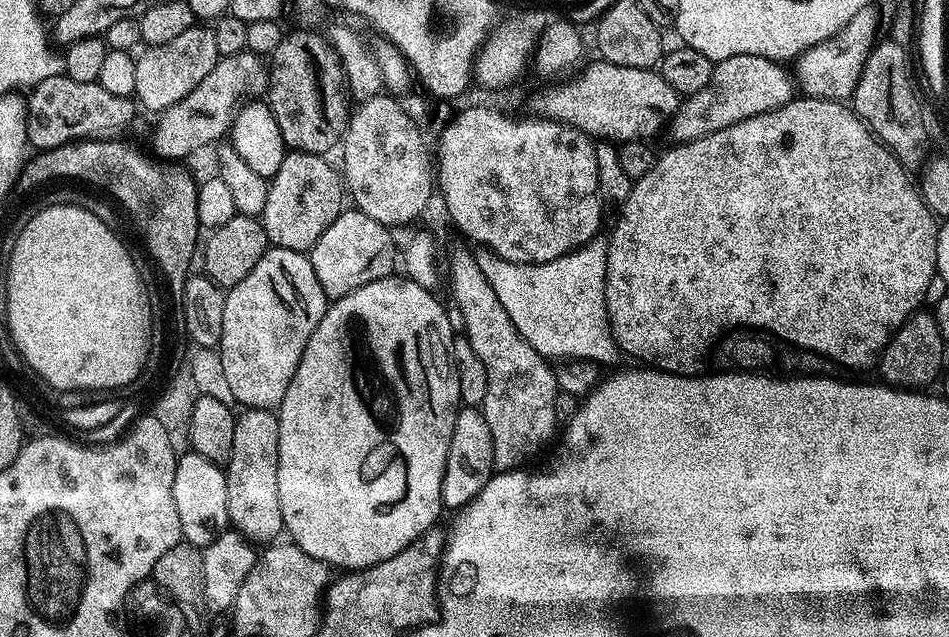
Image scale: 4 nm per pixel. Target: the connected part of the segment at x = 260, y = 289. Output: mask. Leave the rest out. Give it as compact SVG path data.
M269 247L258 266L242 282L227 289L219 351L237 405L269 410L279 406L298 362L302 362L306 342L322 322L329 303L311 259L305 253L285 248Z

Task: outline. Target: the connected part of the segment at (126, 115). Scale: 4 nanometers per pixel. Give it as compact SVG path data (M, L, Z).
M66 75L51 76L31 89L28 102L28 142L33 149L60 147L72 141L108 138L120 134L138 113L132 96L119 96L102 90L100 84L74 82Z

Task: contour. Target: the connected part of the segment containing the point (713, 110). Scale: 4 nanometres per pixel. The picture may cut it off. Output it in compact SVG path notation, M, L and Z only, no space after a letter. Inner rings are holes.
M738 54L719 61L712 69L712 80L702 86L698 94L681 99L666 132L673 136L676 144L686 144L689 140L726 130L726 126L734 126L746 118L780 108L794 96L793 79L780 68L783 67L777 61L767 60L758 54Z

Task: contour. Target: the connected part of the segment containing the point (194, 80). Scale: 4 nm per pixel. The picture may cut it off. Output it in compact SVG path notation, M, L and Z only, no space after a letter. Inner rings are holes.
M194 26L190 30L185 30L183 34L178 34L178 38L173 38L170 42L154 44L143 49L144 53L136 56L134 66L134 96L139 107L144 108L151 114L164 112L174 102L180 102L214 70L218 54L218 45L214 43L214 34L211 27Z

